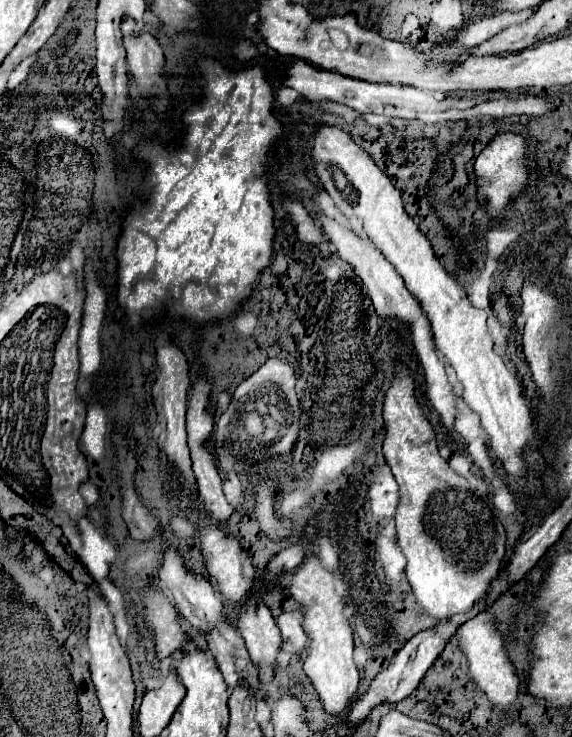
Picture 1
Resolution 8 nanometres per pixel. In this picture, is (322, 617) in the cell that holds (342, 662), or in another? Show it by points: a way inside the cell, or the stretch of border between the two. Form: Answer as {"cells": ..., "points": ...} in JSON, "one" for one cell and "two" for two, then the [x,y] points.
{"cells":"one","points":[[332,639]]}

